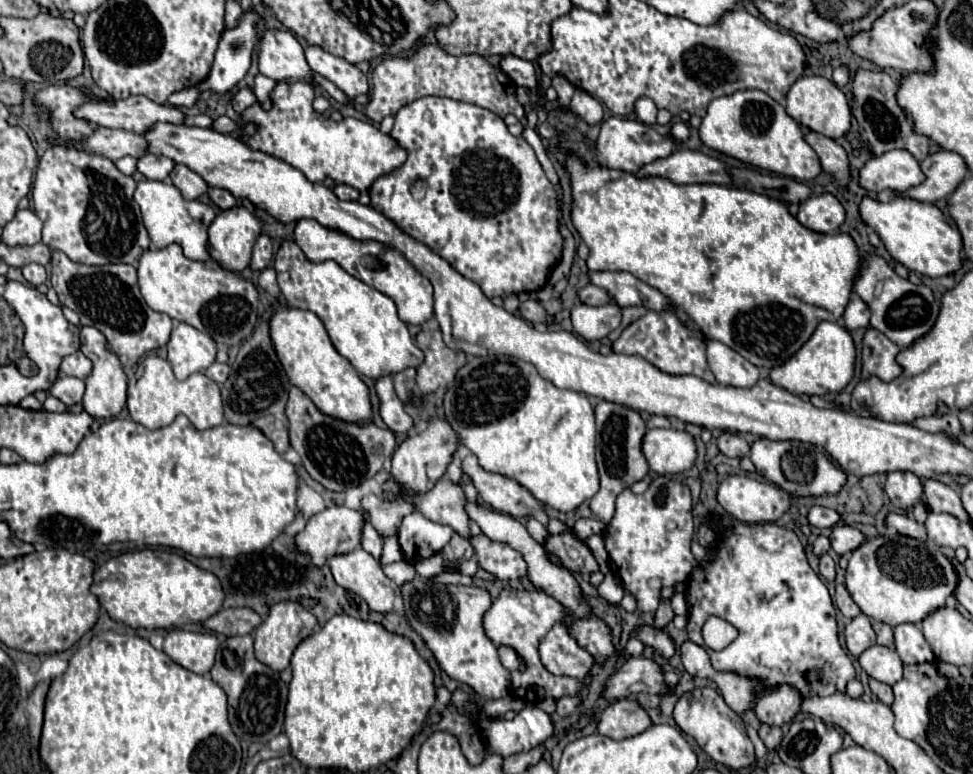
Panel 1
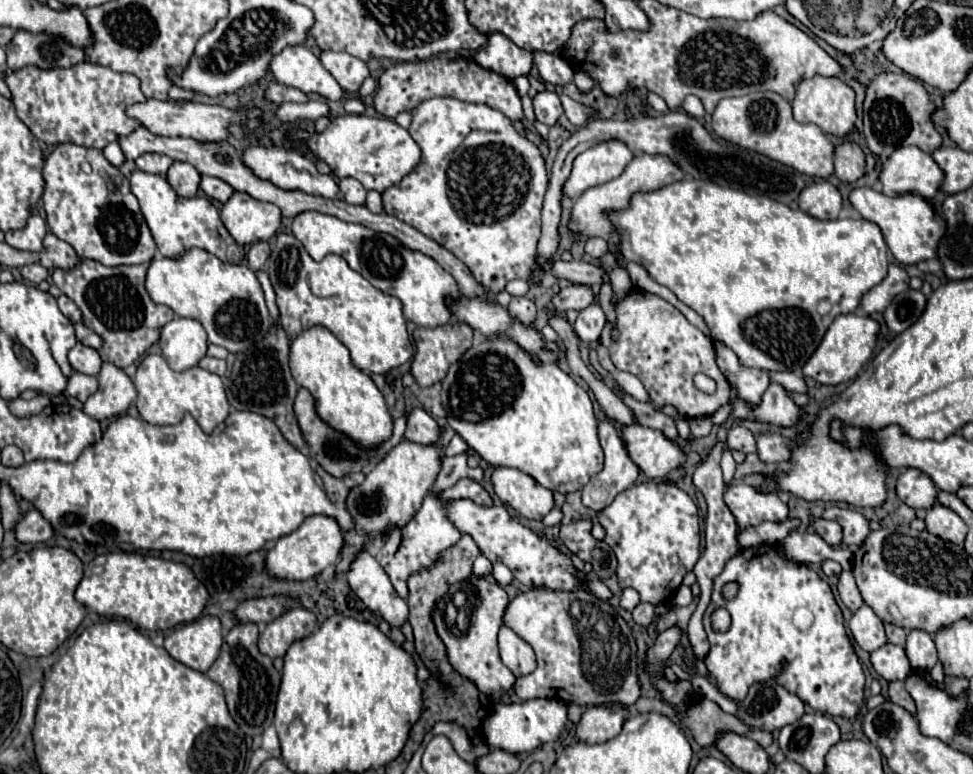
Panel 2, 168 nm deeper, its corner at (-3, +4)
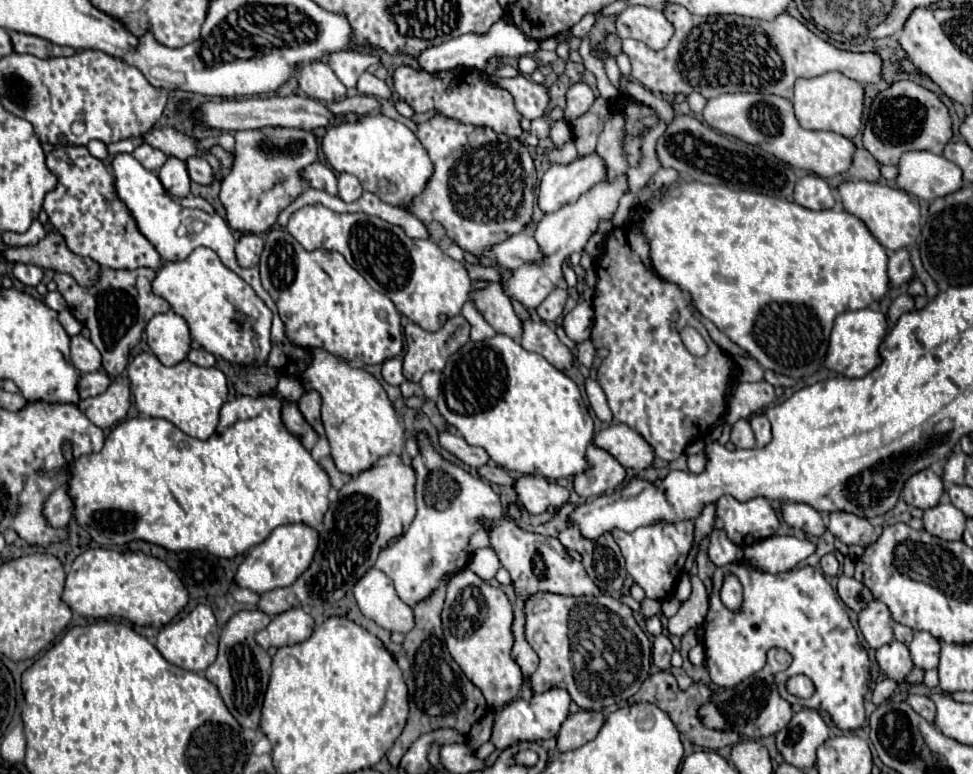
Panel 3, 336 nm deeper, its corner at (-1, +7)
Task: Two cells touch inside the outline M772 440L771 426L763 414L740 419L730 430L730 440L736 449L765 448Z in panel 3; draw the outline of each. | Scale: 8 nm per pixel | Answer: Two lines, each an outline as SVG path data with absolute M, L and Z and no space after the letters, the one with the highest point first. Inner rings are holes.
M759 414L749 418L749 422L752 431L754 431L756 447L765 448L765 446L772 440L772 431L768 418L763 414Z
M740 419L732 425L729 442L734 444L736 449L750 449L756 447L756 439L749 419Z

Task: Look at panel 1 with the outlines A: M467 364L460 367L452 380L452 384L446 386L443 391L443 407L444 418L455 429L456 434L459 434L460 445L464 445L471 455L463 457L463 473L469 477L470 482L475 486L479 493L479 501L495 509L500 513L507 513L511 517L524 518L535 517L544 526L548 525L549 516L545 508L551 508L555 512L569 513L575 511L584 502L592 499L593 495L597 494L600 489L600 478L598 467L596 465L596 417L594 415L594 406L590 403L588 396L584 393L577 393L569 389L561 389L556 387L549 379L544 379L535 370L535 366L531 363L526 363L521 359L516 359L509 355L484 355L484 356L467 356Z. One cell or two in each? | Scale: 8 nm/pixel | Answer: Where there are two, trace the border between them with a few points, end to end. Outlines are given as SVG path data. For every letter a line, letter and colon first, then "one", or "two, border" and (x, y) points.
A: two, border (471, 454), (475, 456), (478, 464), (483, 469), (516, 480), (545, 507)

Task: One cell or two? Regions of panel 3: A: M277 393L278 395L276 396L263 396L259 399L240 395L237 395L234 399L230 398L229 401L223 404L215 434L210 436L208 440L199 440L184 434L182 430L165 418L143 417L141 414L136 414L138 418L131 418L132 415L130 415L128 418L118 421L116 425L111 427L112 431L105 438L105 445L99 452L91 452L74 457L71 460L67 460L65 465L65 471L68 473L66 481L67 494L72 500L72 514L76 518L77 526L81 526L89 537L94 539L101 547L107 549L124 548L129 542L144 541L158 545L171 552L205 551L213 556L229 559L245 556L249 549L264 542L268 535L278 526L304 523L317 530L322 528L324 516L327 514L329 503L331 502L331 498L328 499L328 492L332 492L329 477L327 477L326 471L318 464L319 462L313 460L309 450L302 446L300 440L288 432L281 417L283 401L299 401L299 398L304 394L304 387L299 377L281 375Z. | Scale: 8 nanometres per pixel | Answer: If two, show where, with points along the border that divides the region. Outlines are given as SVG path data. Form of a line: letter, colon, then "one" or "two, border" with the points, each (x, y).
A: one

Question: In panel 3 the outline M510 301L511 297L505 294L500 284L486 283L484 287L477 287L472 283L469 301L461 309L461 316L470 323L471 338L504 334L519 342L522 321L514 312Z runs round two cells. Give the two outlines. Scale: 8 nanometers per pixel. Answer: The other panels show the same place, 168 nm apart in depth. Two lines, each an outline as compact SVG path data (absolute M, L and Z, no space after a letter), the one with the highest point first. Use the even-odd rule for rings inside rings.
M472 283L469 288L469 302L473 302L474 307L496 333L511 336L519 342L522 321L514 312L510 301L511 297L505 294L500 284L486 283L484 287L477 287Z
M467 301L464 305L462 305L461 316L464 316L468 323L471 326L471 338L472 339L480 339L495 336L496 331L477 311L477 308L474 307L473 302Z

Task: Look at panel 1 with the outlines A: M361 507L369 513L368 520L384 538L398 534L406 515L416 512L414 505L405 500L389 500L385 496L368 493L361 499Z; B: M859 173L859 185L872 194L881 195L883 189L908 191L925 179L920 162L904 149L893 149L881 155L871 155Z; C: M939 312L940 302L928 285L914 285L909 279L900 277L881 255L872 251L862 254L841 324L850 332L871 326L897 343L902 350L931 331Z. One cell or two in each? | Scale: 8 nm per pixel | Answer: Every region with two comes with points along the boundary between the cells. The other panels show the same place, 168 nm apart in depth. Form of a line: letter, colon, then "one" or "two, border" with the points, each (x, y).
A: one
B: one
C: two, border (852, 294), (856, 294), (868, 308), (870, 325)

